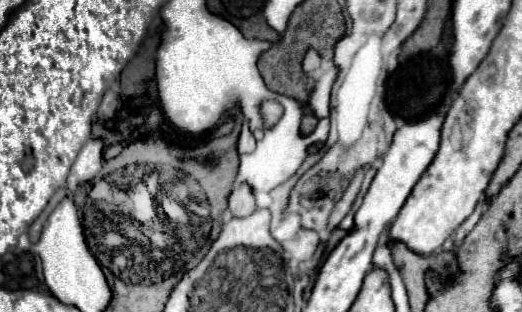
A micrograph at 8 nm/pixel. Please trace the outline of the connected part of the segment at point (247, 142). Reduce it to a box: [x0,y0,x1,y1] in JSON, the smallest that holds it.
[237,122,255,154]

